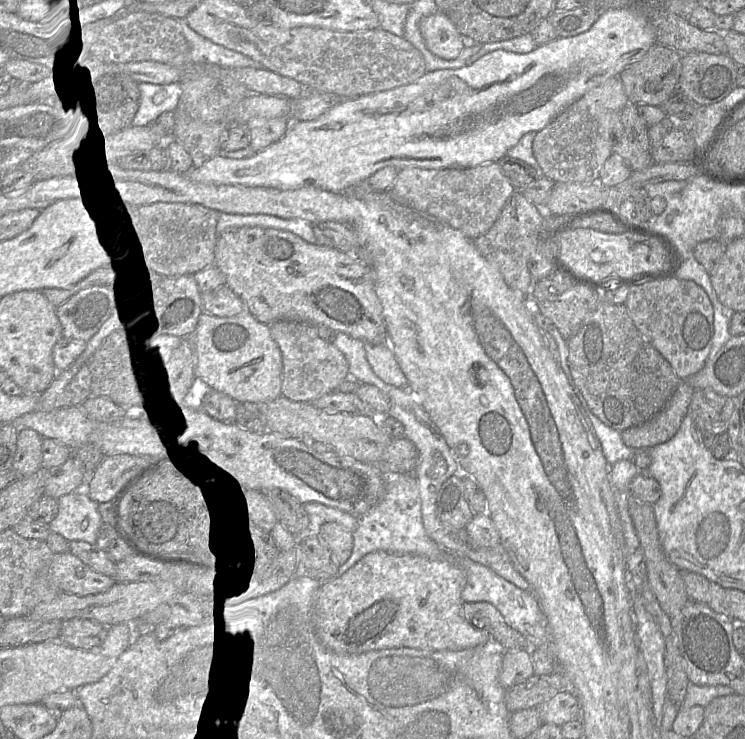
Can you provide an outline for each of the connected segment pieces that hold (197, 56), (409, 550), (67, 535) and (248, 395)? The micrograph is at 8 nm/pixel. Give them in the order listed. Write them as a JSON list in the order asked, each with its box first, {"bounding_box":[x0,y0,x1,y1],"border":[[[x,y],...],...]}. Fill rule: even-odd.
[{"bounding_box":[171,18,262,67],"border":[[[171,18],[179,25],[190,46],[191,63],[211,63],[222,67],[262,67],[241,53],[217,45],[193,31],[184,19]]]},{"bounding_box":[338,473,455,575],"border":[[[414,473],[387,477],[385,493],[379,503],[357,518],[358,525],[352,532],[352,553],[346,562],[338,567],[338,575],[346,572],[366,554],[377,550],[397,554],[413,554],[429,559],[450,559],[455,562],[455,558],[448,555],[439,544],[434,542],[424,529],[421,499]]]},{"bounding_box":[49,489,102,544],"border":[[[75,489],[58,499],[58,512],[49,529],[69,542],[80,540],[95,544],[102,524],[97,507],[98,503],[92,501],[85,490]]]},{"bounding_box":[192,311,282,404],"border":[[[247,311],[232,317],[216,317],[206,312],[199,316],[192,342],[195,348],[195,377],[210,388],[225,393],[236,402],[260,404],[281,394],[282,354],[271,335],[270,327]]]}]

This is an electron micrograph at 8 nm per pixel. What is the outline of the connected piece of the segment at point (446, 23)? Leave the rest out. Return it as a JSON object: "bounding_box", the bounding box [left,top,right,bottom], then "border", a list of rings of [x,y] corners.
{"bounding_box":[420,12,464,60],"border":[[[441,12],[423,19],[420,30],[427,48],[442,59],[453,60],[464,49],[456,26]]]}

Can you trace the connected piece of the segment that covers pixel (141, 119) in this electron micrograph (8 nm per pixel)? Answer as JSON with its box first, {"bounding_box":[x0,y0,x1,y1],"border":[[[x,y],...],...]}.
{"bounding_box":[133,83,182,126],"border":[[[140,83],[140,91],[140,105],[133,126],[152,125],[163,112],[175,111],[182,93],[182,84]]]}

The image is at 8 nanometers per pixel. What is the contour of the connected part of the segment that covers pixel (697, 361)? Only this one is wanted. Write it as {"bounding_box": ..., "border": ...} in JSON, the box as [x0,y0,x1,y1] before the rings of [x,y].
{"bounding_box":[625,276,713,380],"border":[[[664,276],[630,288],[625,307],[638,331],[669,362],[681,380],[705,365],[712,346],[713,307],[706,292],[692,280]]]}

